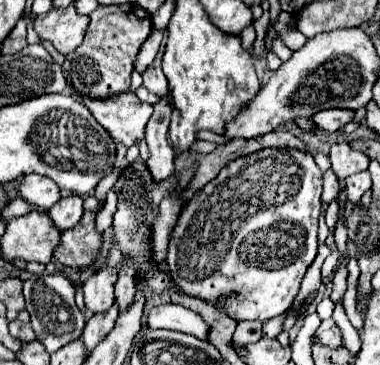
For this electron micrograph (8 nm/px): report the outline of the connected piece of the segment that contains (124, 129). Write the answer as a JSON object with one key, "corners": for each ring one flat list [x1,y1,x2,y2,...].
{"corners":[[68,85,68,93,88,107,94,119,112,135,116,143,124,143,126,147,130,147,138,139,140,159,145,161,149,158,149,150,144,143,144,127,152,115,152,105,142,103,132,91,112,95,108,99,90,99,76,93,76,89]]}

